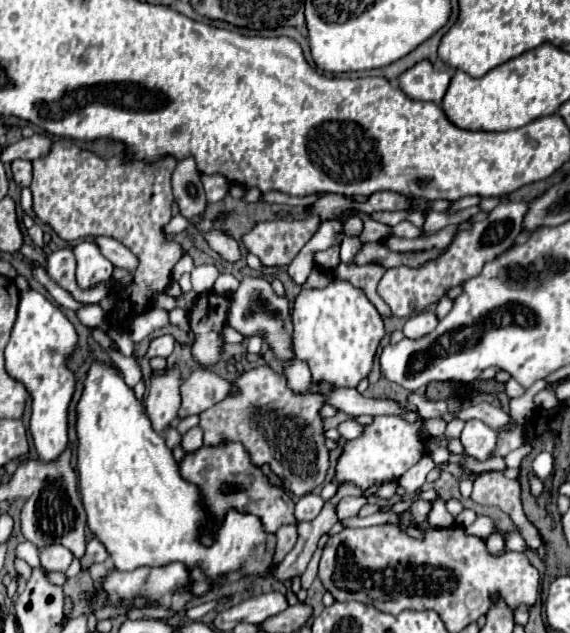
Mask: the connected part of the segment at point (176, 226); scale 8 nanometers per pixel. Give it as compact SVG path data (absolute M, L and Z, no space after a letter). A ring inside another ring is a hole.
M175 214L175 216L171 218L171 222L165 226L165 234L179 234L179 232L183 232L189 224L191 224L191 222L189 222L187 218L183 218L181 214Z

